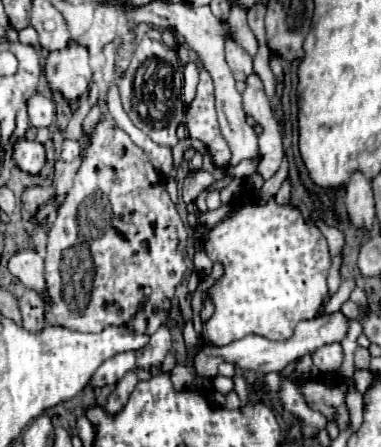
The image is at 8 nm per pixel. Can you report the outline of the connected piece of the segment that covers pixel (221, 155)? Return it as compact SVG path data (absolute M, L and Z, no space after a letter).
M200 70L198 92L188 106L184 124L190 138L196 138L206 144L206 148L212 152L214 164L226 168L230 162L230 148L226 146L226 140L218 130L218 122L214 120L214 88L208 80L206 70Z

